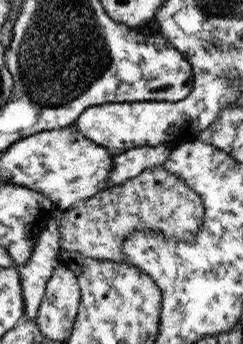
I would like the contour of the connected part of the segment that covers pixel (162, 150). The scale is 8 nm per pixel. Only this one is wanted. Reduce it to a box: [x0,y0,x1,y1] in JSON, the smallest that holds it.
[102,143,174,190]

